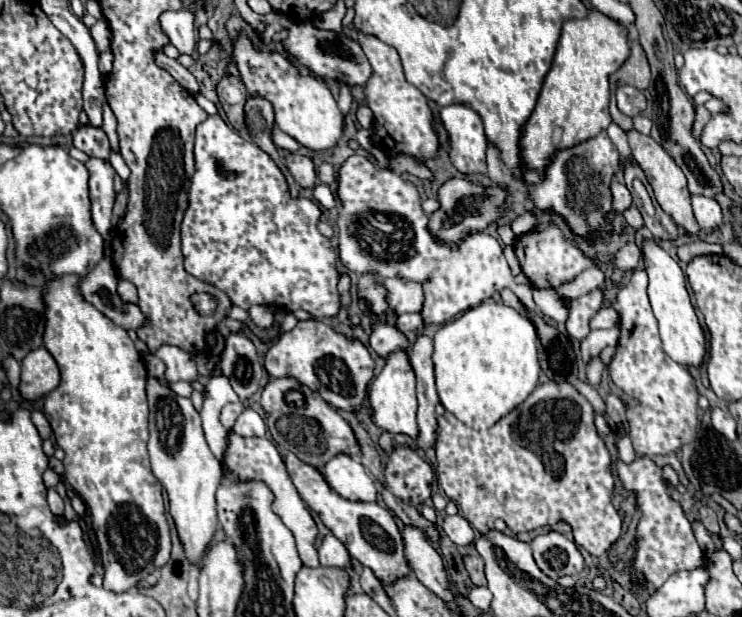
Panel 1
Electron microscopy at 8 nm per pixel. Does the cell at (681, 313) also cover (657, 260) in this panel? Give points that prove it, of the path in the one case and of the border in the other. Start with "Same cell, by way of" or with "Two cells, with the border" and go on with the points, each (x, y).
Same cell, by way of (673, 283)

